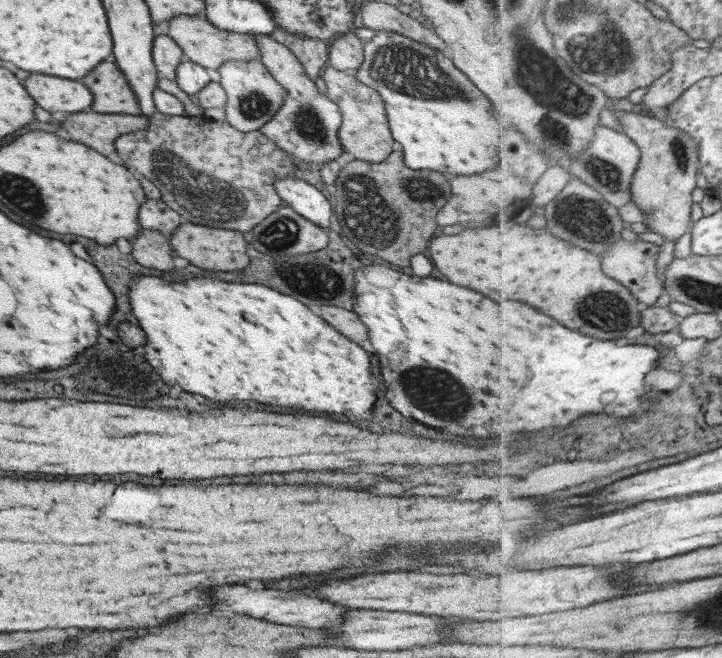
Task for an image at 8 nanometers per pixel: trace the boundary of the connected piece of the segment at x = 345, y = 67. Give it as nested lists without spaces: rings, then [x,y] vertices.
[[[356,33],[337,36],[329,44],[328,64],[340,71],[356,71],[363,61],[363,43]]]

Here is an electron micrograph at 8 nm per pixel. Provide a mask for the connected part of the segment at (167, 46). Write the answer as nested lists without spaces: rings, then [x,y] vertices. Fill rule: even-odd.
[[[162,34],[153,40],[152,56],[155,69],[168,80],[175,80],[182,55],[180,45],[176,44],[171,36]]]

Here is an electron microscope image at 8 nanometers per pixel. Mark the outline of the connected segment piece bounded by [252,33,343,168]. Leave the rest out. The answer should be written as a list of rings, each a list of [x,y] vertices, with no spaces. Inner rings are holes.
[[[252,34],[257,42],[261,61],[266,65],[276,82],[287,92],[282,106],[276,114],[259,128],[264,136],[273,140],[283,151],[289,152],[301,168],[314,162],[319,166],[330,160],[336,160],[342,153],[338,131],[342,122],[342,113],[338,105],[327,94],[320,93],[315,80],[310,78],[302,63],[271,35]]]

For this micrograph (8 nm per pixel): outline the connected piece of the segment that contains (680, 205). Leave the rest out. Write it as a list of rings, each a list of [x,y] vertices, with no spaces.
[[[610,100],[608,106],[619,119],[624,132],[638,143],[643,155],[641,166],[633,180],[633,200],[637,206],[646,214],[644,223],[658,234],[665,237],[665,241],[678,241],[684,234],[692,232],[694,222],[692,221],[692,206],[694,206],[694,191],[698,188],[698,174],[702,173],[701,152],[697,140],[687,132],[674,128],[657,119],[653,114],[642,115],[636,112],[618,110],[616,100]]]

